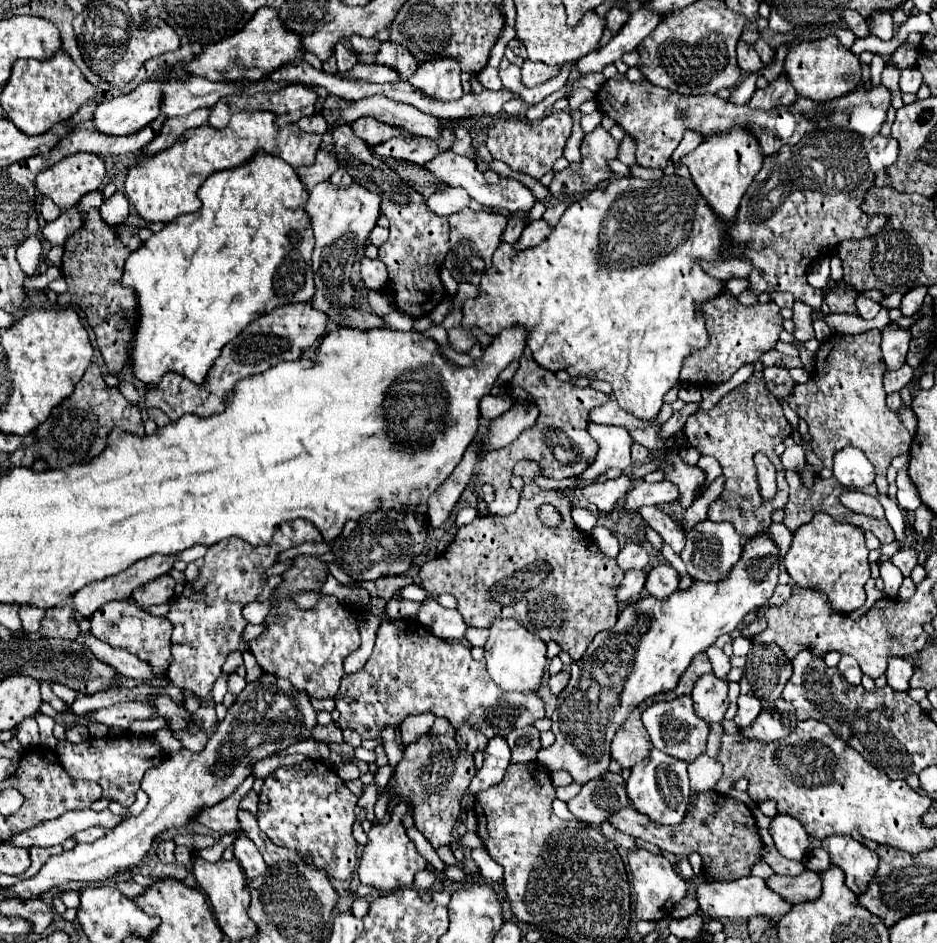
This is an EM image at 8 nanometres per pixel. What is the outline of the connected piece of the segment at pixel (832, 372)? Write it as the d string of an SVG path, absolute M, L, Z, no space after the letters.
M878 329L854 337L832 335L816 353L816 371L810 381L796 385L792 397L786 397L796 415L808 423L812 449L822 459L824 467L830 469L830 461L840 449L848 445L858 447L876 469L874 483L880 495L888 493L886 469L890 461L908 451L912 443L912 435L900 421L898 413L886 407L886 391L882 387L884 373L886 367L882 361Z

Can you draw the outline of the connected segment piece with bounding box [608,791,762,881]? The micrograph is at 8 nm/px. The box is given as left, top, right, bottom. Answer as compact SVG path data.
M708 791L696 795L692 805L678 825L654 825L648 817L642 817L634 807L620 809L608 819L618 831L640 837L662 851L674 853L678 857L686 857L690 853L700 853L704 861L704 877L706 881L734 881L734 877L750 875L750 867L758 863L758 853L762 853L762 841L758 837L756 821L750 809L736 799L722 797L716 791Z

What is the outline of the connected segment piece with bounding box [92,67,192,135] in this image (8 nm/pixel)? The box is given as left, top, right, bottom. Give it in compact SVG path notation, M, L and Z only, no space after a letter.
M166 67L166 69L158 71L154 77L146 79L142 85L138 85L132 93L120 95L116 99L100 103L96 107L96 111L94 111L94 115L92 115L96 131L104 133L104 135L132 135L132 133L138 133L140 129L144 129L148 123L152 123L160 115L160 101L162 101L162 87L160 87L160 83L166 81L170 75L174 75L176 79L192 77L190 73L186 73L180 67Z

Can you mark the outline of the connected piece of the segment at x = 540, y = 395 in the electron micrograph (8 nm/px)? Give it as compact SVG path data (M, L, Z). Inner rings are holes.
M522 357L520 367L512 379L512 385L524 387L536 399L534 403L540 407L540 419L526 429L514 443L504 449L488 451L486 457L480 461L478 479L482 483L494 485L495 499L489 504L492 515L505 516L512 514L518 507L517 490L511 486L512 469L520 459L536 461L542 467L542 475L550 479L564 479L564 477L578 477L582 475L590 463L596 459L598 443L588 433L590 411L608 401L608 395L592 389L592 387L576 387L564 381L558 381L554 373L542 369L534 361Z

